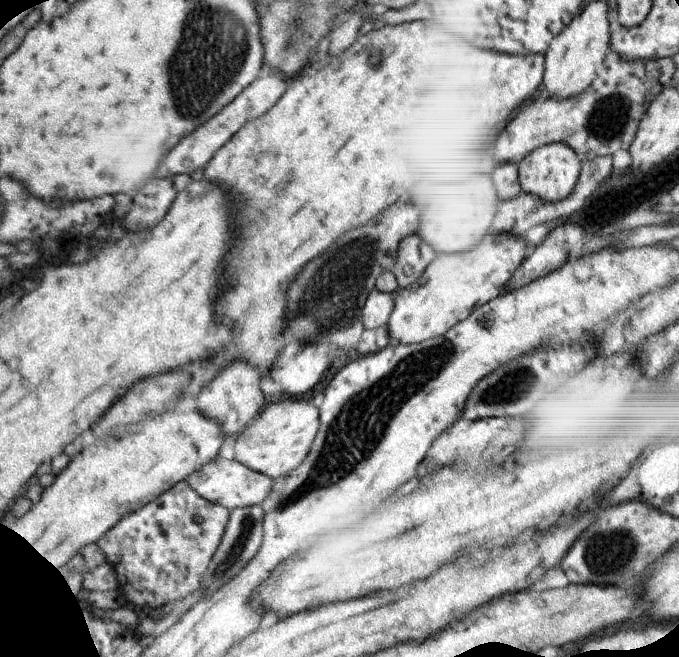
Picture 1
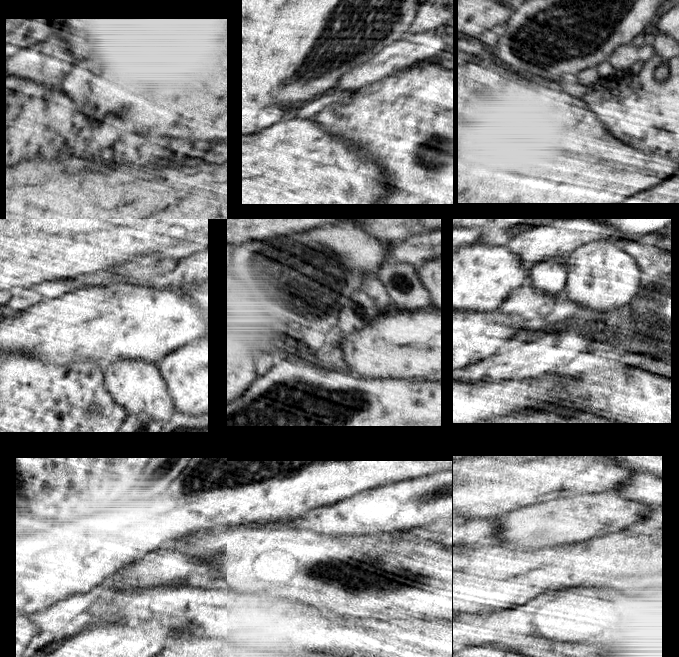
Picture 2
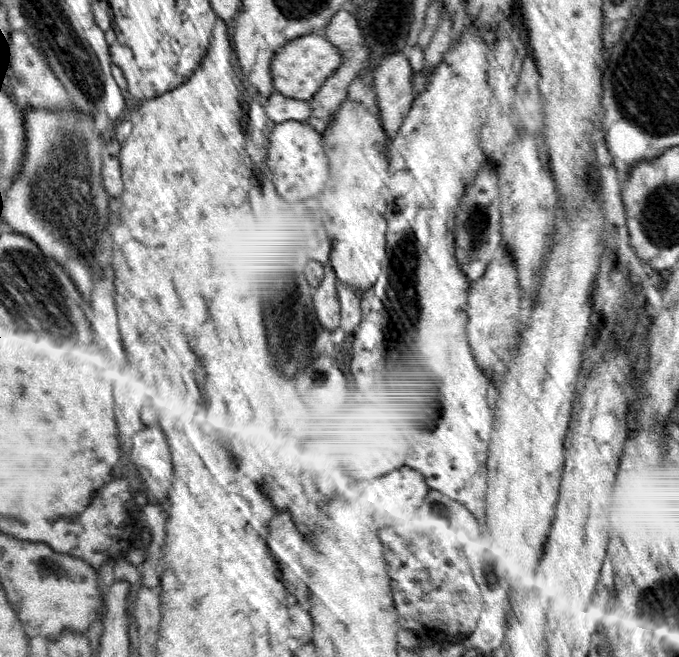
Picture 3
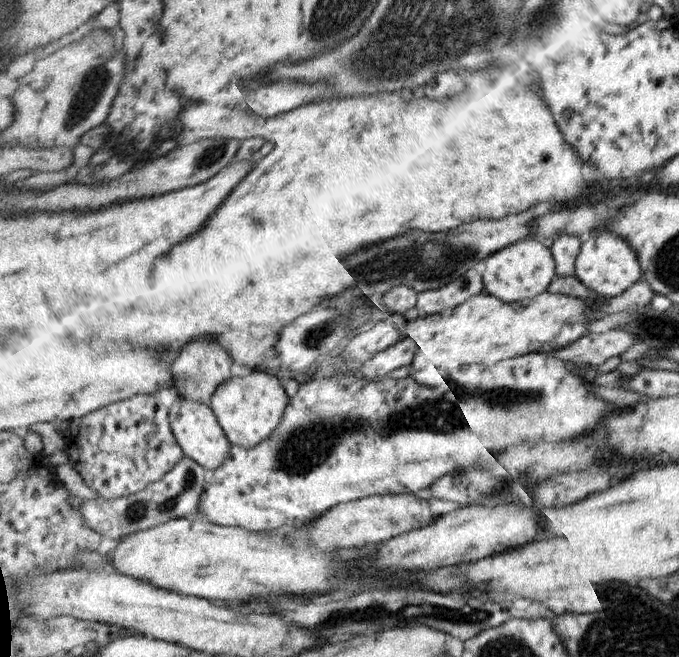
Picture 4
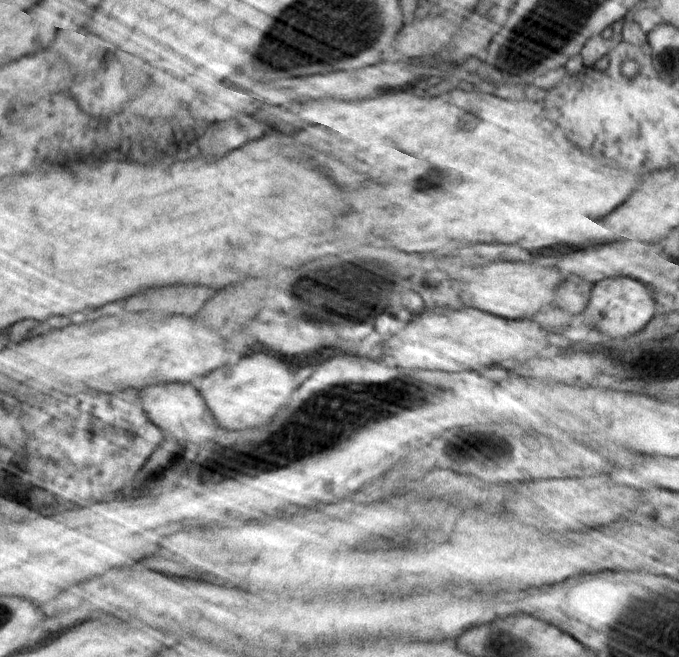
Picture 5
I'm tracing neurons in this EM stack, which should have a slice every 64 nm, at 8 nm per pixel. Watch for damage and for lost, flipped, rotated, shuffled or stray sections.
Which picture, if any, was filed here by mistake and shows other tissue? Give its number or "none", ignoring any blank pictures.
none

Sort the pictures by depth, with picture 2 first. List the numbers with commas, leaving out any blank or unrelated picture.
2, 5, 1, 3, 4

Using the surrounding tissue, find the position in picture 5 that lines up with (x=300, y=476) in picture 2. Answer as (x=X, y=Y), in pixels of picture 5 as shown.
(x=338, y=443)

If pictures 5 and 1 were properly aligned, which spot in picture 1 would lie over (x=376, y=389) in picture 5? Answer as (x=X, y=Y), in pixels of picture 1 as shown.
(x=384, y=382)

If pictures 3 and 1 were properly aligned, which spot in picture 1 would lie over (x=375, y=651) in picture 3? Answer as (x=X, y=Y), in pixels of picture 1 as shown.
(x=69, y=539)

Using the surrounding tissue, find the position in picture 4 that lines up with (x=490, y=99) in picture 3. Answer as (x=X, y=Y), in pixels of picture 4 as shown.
(x=583, y=442)

